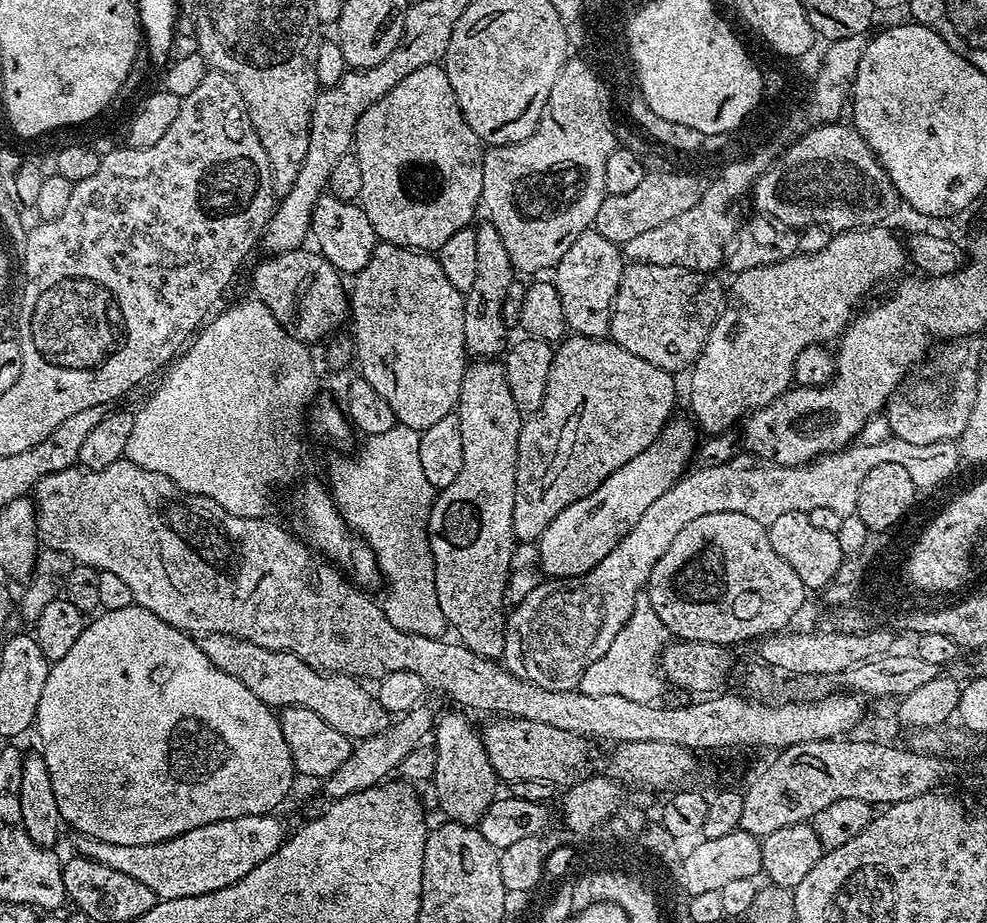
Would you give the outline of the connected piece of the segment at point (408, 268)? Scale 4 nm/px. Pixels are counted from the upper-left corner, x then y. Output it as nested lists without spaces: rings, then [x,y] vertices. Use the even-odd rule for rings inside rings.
[[[383,242],[377,243],[370,262],[355,273],[353,280],[356,281],[350,284],[350,324],[352,320],[352,336],[356,339],[354,360],[356,356],[360,363],[359,375],[386,398],[399,423],[425,432],[434,422],[453,415],[460,403],[466,367],[465,293],[454,290],[435,255]]]

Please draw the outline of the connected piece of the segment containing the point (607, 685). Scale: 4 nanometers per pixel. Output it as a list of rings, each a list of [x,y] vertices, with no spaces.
[[[642,596],[636,600],[630,618],[610,644],[610,649],[586,670],[578,690],[589,695],[619,694],[636,702],[653,703],[664,687],[661,662],[663,649],[671,638],[665,622],[655,613],[647,597]]]

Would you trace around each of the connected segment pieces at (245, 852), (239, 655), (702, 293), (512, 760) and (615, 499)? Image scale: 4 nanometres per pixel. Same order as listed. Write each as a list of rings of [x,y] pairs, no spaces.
[[[265,814],[219,820],[150,846],[117,846],[114,842],[77,835],[75,851],[144,883],[154,890],[157,901],[194,898],[198,894],[222,890],[238,882],[238,878],[246,878],[258,862],[266,862],[270,854],[277,852],[286,839],[284,824],[278,817],[276,814]]]
[[[209,632],[199,641],[200,649],[210,658],[218,670],[238,678],[254,698],[273,710],[305,708],[314,710],[325,722],[330,722],[338,734],[346,734],[349,740],[359,742],[388,728],[390,713],[376,701],[375,695],[363,688],[355,676],[325,674],[311,668],[302,658],[289,652],[266,650],[266,646],[254,646],[234,634]]]
[[[629,263],[620,279],[616,301],[612,304],[612,321],[608,327],[612,343],[673,374],[680,374],[683,368],[684,371],[691,369],[702,354],[706,338],[724,308],[726,288],[716,278],[707,272],[695,272],[682,266]]]
[[[492,718],[485,728],[482,728],[484,749],[490,758],[490,766],[495,770],[501,781],[537,780],[553,786],[571,786],[578,780],[589,775],[588,769],[588,744],[585,737],[570,734],[570,730],[557,730],[555,726],[546,726],[542,722],[526,722],[511,718]]]
[[[669,420],[656,441],[646,446],[638,458],[630,458],[630,462],[614,470],[614,474],[610,474],[610,478],[606,478],[606,482],[602,482],[594,494],[578,498],[578,502],[566,506],[566,510],[562,510],[562,514],[558,514],[558,518],[546,526],[538,541],[540,568],[545,572],[545,577],[581,576],[598,566],[598,562],[602,562],[610,550],[619,546],[620,540],[635,526],[638,518],[646,514],[646,509],[685,475],[698,437],[697,429],[685,420]]]

